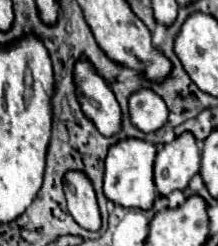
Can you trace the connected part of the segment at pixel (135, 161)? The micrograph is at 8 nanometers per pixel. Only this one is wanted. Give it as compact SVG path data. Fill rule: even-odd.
M128 138L118 142L110 148L106 158L106 174L104 174L104 196L120 206L126 208L140 208L150 210L156 198L156 186L152 180L152 168L154 168L154 156L156 146L148 144L144 140Z

